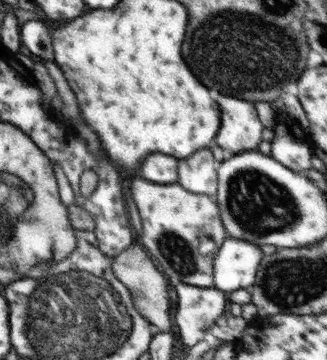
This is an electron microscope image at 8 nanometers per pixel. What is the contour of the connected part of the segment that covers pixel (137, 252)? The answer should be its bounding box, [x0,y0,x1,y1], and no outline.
[112,241,172,332]

